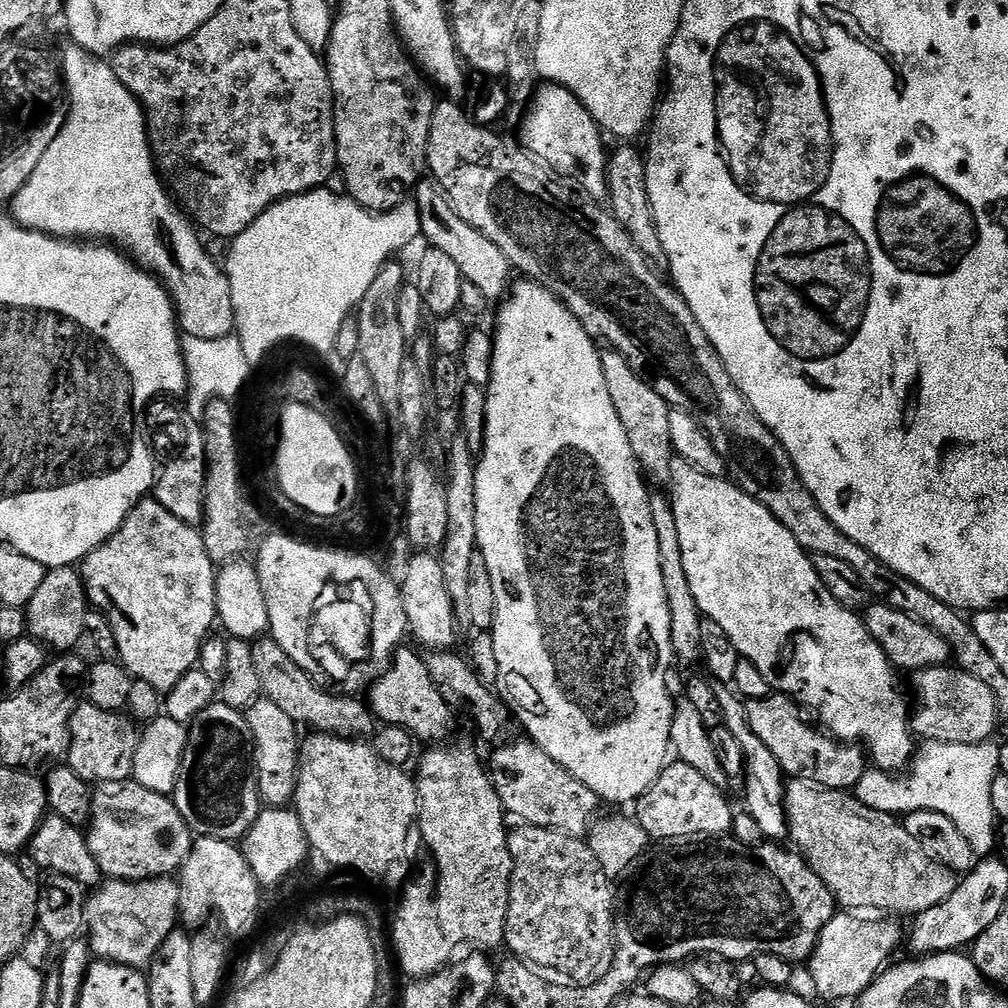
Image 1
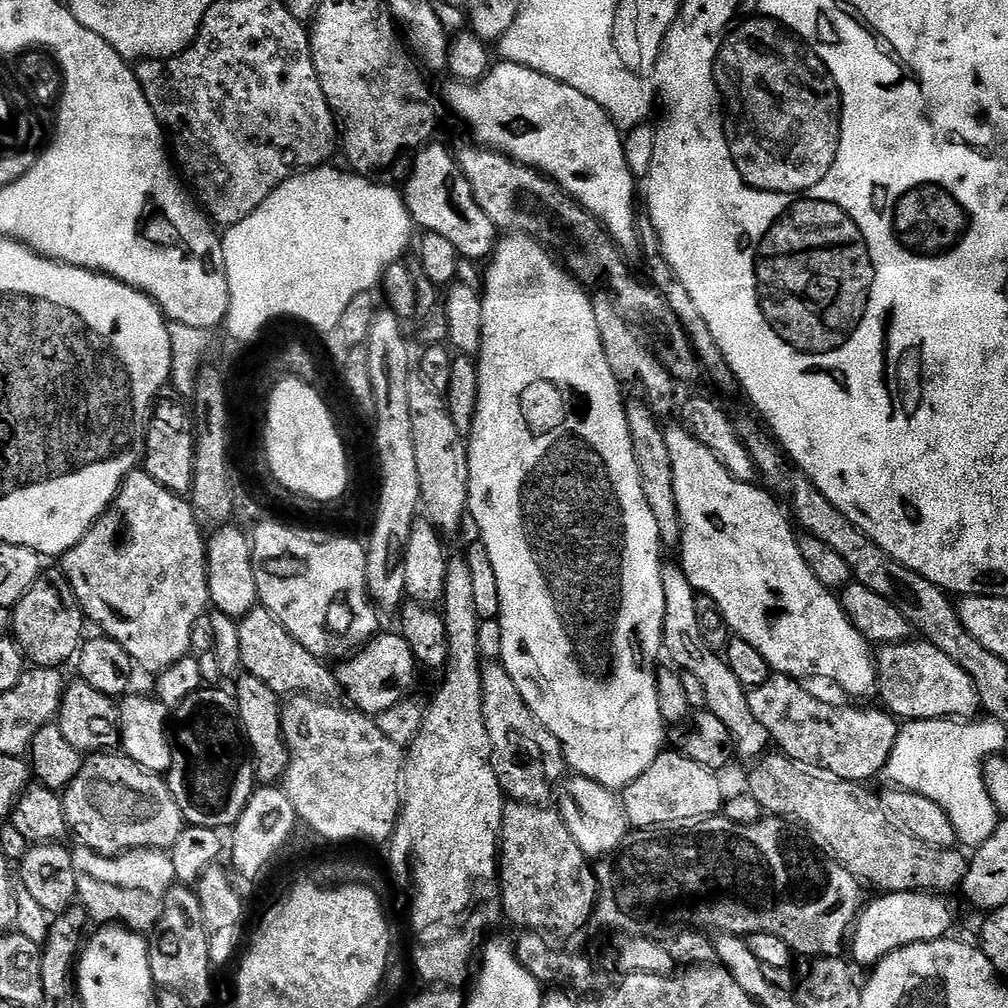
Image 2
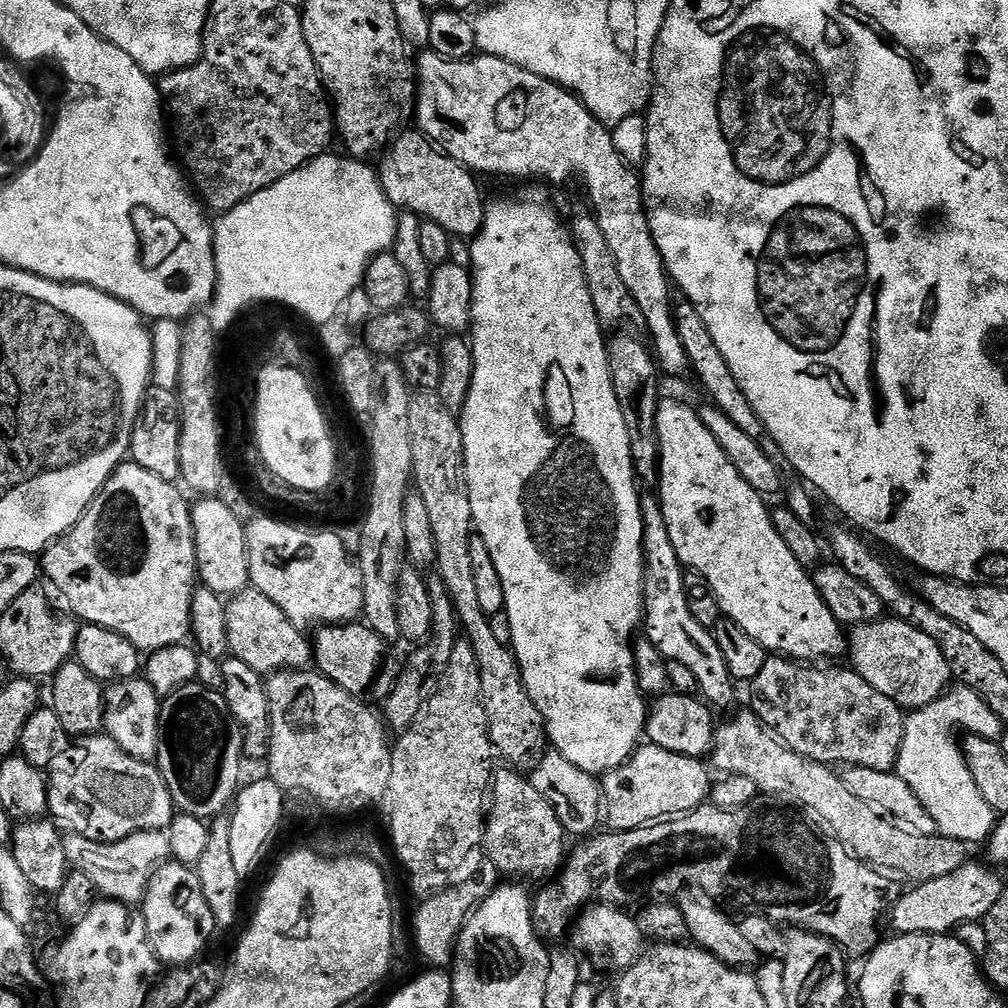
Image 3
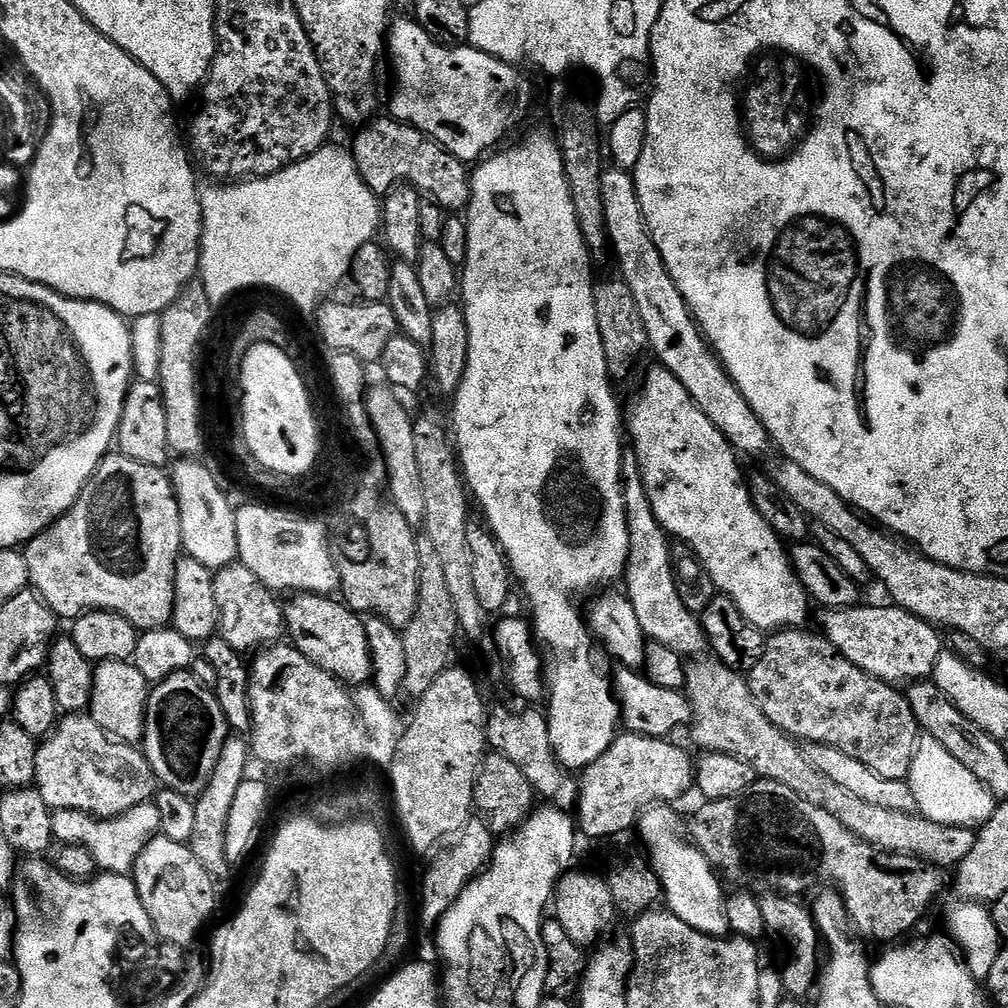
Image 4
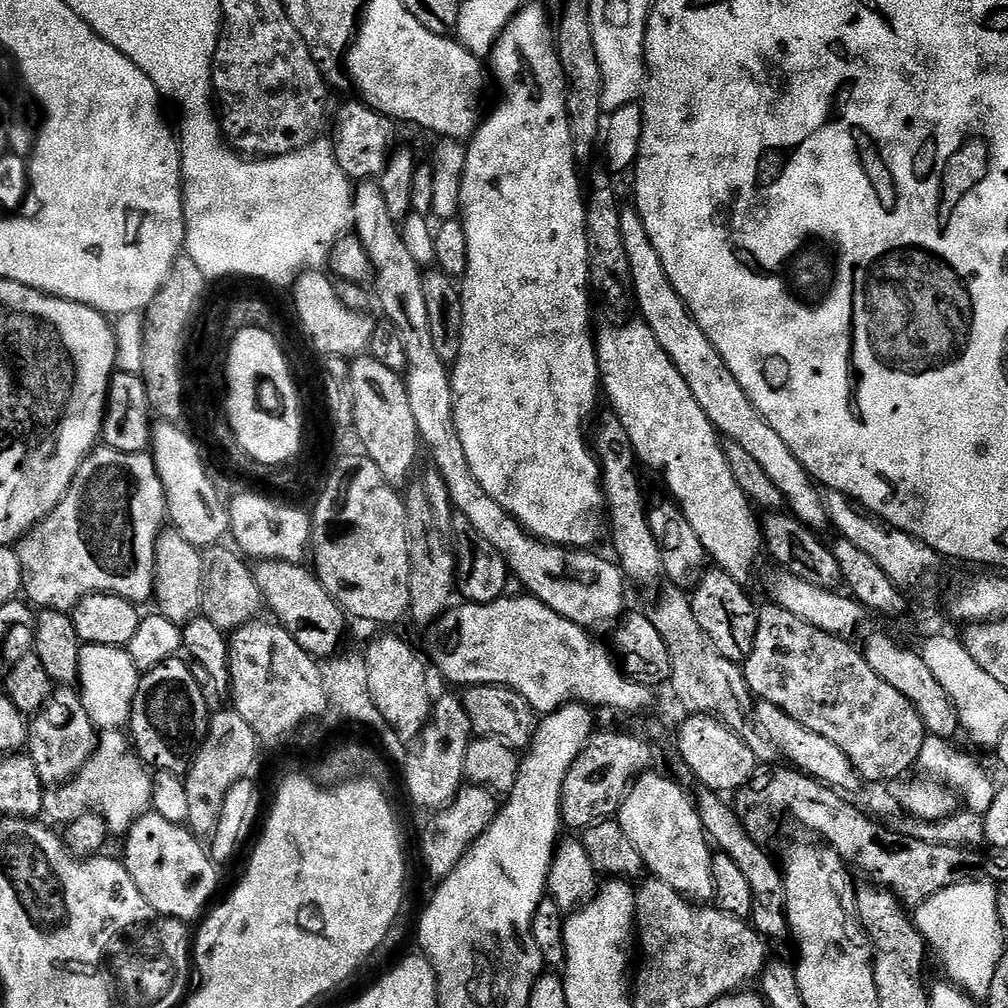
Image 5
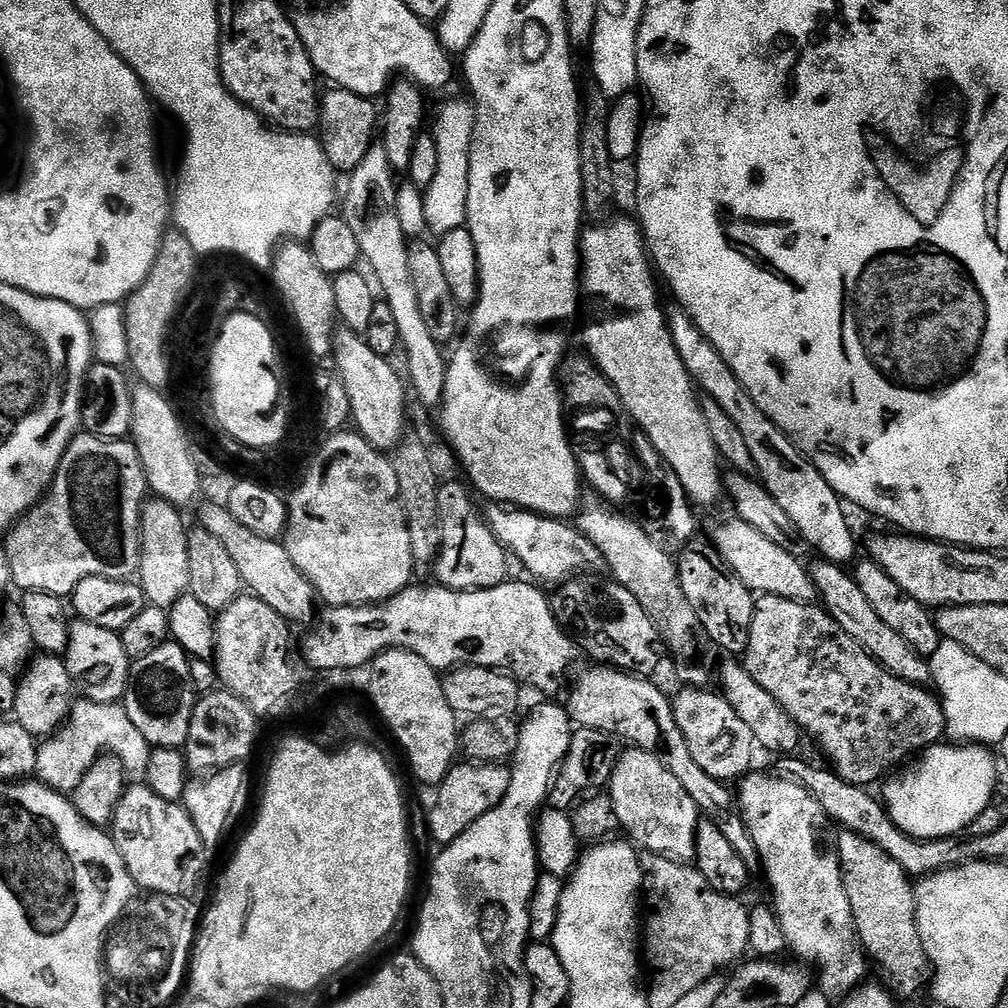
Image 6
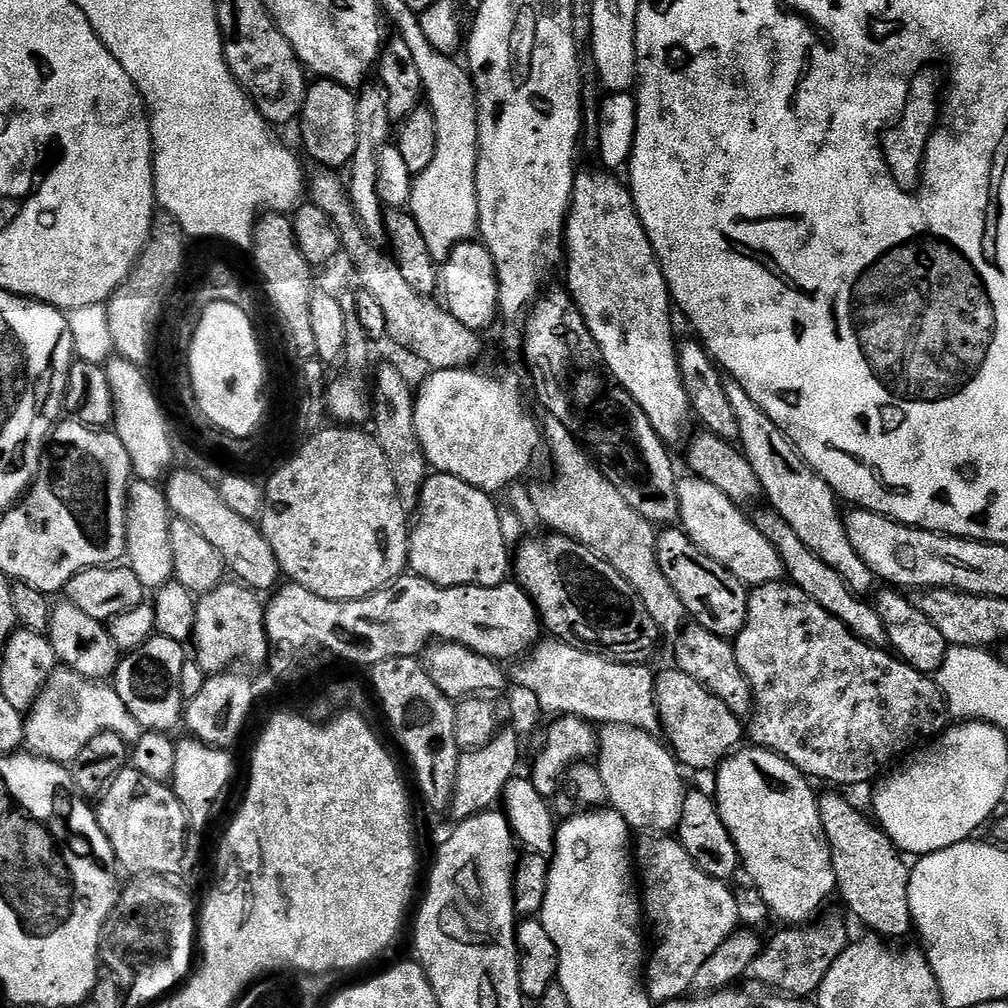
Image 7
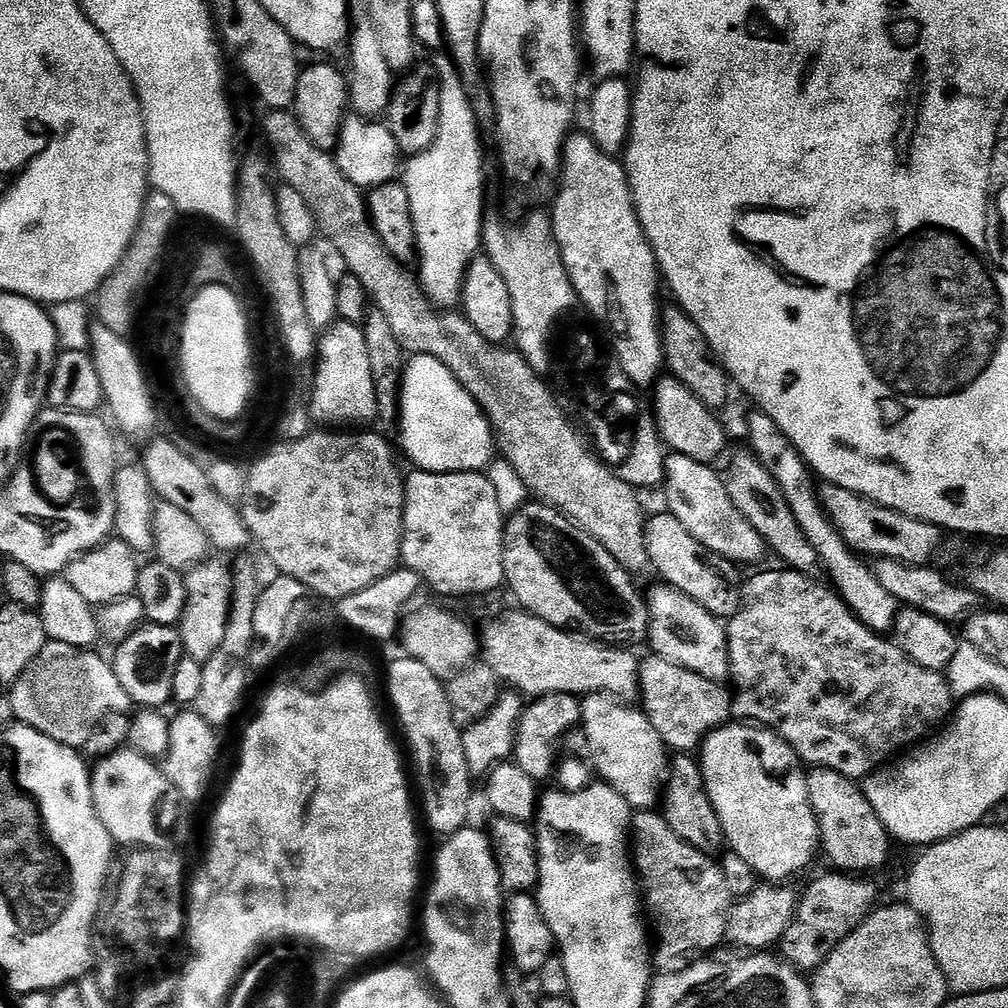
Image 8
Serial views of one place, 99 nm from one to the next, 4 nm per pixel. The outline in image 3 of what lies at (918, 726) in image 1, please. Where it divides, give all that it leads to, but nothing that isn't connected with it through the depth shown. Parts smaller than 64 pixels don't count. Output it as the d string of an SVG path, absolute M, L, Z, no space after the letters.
M895 618L855 625L847 637L846 652L849 657L852 655L850 664L859 676L866 678L878 694L886 694L890 702L905 710L924 708L934 703L949 691L954 680L934 638Z

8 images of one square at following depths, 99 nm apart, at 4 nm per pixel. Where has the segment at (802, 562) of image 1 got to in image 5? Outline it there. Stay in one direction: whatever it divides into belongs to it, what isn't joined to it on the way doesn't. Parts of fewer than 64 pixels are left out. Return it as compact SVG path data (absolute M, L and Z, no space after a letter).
M643 322L624 324L621 328L599 329L596 340L596 357L600 363L600 383L603 395L608 396L611 411L622 422L626 434L630 434L633 453L641 465L644 464L652 472L657 472L664 479L667 495L675 500L677 506L686 514L686 522L694 526L694 534L708 551L711 563L721 568L730 578L747 585L752 571L756 568L756 559L762 556L762 524L752 503L742 494L738 482L734 482L734 474L730 474L730 462L726 462L726 454L721 437L716 427L706 418L702 406L690 394L690 386L686 386L686 378L678 374L678 366L670 362L670 354L658 346L658 338L654 338L654 330Z

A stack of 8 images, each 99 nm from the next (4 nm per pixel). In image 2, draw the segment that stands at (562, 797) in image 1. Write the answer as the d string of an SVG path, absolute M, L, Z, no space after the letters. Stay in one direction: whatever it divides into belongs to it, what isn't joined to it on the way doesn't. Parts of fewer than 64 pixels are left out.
M488 662L480 669L482 674L482 714L488 731L490 750L488 760L492 763L494 778L509 801L517 804L544 806L552 796L552 783L566 772L564 753L560 744L538 722L538 718L526 706L518 686L499 662Z

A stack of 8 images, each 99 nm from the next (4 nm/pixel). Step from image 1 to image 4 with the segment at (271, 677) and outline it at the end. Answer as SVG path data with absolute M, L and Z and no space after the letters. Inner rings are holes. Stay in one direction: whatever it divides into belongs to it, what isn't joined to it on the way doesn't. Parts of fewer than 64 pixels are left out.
M233 562L224 568L215 569L214 606L218 606L216 627L218 635L230 642L234 650L241 654L252 654L279 641L285 635L284 610L281 601L247 566ZM276 599L276 600L275 600ZM281 635L281 636L280 636ZM249 652L249 653L248 653Z

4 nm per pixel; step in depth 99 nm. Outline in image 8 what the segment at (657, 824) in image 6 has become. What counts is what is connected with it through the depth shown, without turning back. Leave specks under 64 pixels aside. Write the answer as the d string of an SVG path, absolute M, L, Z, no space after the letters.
M594 692L580 701L580 724L584 728L584 740L589 744L595 775L618 790L634 810L652 810L661 799L670 756L650 718L639 707L632 707L636 706L605 696L603 692Z

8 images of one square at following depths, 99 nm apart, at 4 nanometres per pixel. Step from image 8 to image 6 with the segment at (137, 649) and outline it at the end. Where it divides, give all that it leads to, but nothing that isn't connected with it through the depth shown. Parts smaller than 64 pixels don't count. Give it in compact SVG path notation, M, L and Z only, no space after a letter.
M165 642L142 658L132 660L128 669L128 685L122 706L130 714L130 722L138 726L142 738L152 748L183 749L190 734L192 712L198 701L196 687L190 678L189 657L175 642Z

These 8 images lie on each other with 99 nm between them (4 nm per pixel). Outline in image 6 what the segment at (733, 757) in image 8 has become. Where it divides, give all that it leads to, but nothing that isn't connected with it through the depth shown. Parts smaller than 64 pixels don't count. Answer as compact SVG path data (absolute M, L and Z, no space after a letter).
M749 771L739 781L738 811L750 838L754 838L754 846L760 855L760 868L768 875L768 884L772 887L771 903L782 926L782 934L786 934L789 949L793 953L796 951L805 965L813 964L816 967L821 994L829 996L833 1002L839 1001L852 989L865 983L864 971L870 968L870 964L852 921L850 898L846 898L836 842L831 835L828 837L830 821L824 814L824 807L803 784L791 778L783 780L780 776L756 771Z

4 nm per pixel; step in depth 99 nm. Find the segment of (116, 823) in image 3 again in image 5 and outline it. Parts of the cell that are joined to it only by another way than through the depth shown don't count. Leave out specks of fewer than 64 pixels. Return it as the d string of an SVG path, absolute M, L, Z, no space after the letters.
M60 686L53 691L46 710L41 710L31 717L28 725L28 746L26 754L34 762L34 770L38 770L38 778L45 786L59 786L68 783L78 775L82 766L92 757L98 743L98 729L92 723L90 714L86 714L86 706L82 706L79 691L72 686Z

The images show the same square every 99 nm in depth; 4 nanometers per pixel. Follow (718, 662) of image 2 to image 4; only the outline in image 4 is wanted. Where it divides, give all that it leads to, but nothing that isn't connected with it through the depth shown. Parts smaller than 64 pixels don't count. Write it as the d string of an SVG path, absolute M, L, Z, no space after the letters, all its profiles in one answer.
M635 454L625 455L624 458L624 502L629 550L622 588L630 606L634 606L638 626L642 626L645 637L651 643L670 646L670 650L674 650L682 658L703 657L709 651L704 627L700 625L697 613L686 610L686 606L682 606L682 598L678 598L674 551L668 545L670 537L658 518L654 518L654 506L650 506L650 498L646 495L646 486L642 482Z

